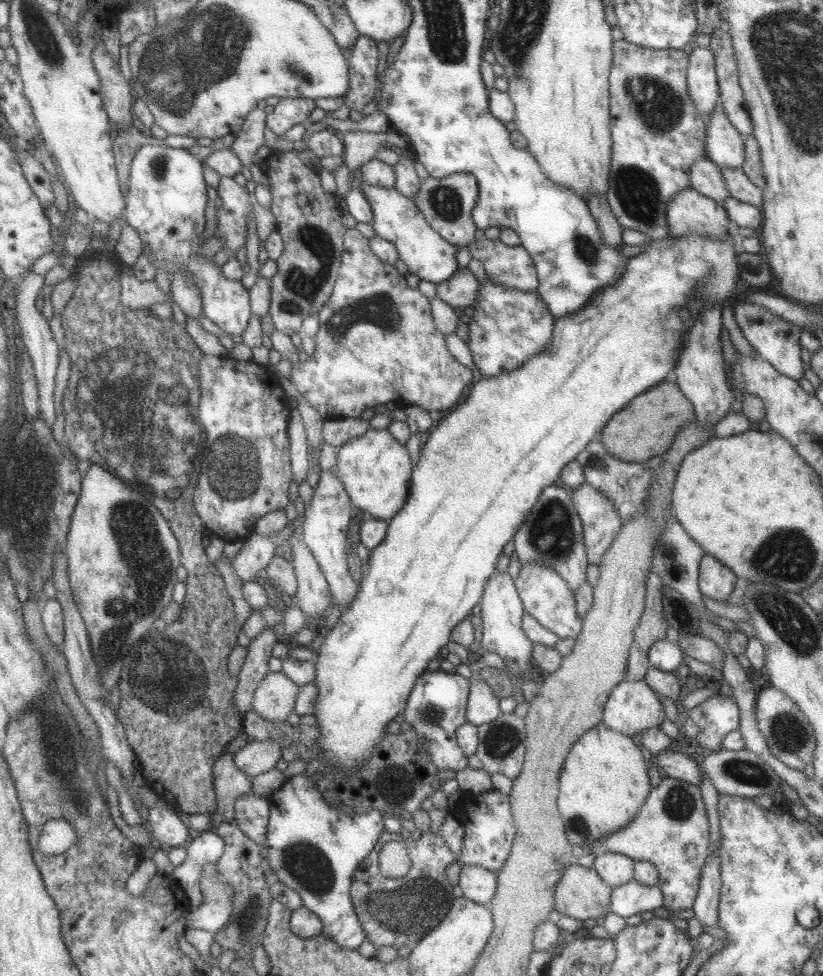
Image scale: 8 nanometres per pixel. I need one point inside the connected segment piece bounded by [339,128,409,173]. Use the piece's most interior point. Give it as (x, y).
(359, 147)

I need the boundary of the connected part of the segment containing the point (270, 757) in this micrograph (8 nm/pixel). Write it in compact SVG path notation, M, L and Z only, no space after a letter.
M273 740L246 742L238 752L232 753L232 759L236 768L252 778L271 770L280 758L280 750Z

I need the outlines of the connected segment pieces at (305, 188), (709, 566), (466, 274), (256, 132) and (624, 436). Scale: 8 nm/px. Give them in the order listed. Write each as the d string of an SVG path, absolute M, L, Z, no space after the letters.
M275 151L269 154L267 162L267 178L271 191L272 203L270 211L276 222L276 232L283 242L283 251L276 261L276 273L269 279L270 303L268 313L271 316L274 330L290 336L293 332L300 333L302 320L323 306L333 290L338 278L340 255L345 227L341 225L343 208L336 196L325 195L320 185L320 176L301 163L295 153Z
M708 554L701 557L698 566L698 588L701 595L725 604L735 585L736 577L727 567Z
M457 267L447 280L435 283L435 297L453 308L469 306L474 301L479 285L467 267Z
M254 109L243 120L241 130L234 135L230 146L231 152L245 166L253 163L251 157L261 146L264 146L263 130L265 130L265 120L264 110Z
M673 379L663 380L631 399L628 406L611 415L597 438L616 459L643 462L666 452L678 430L694 420L694 408Z

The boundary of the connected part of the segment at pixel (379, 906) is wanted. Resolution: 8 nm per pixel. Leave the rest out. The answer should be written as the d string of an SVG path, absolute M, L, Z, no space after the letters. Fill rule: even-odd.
M387 831L379 835L373 850L355 868L350 882L350 899L356 917L366 939L376 949L380 946L396 949L405 945L411 947L439 924L454 899L452 885L445 877L445 867L455 861L451 853L445 841L437 833L430 831L423 832L417 841L411 841L409 837L403 839L399 833ZM399 840L408 849L411 866L405 876L387 879L378 867L379 851L385 842Z

